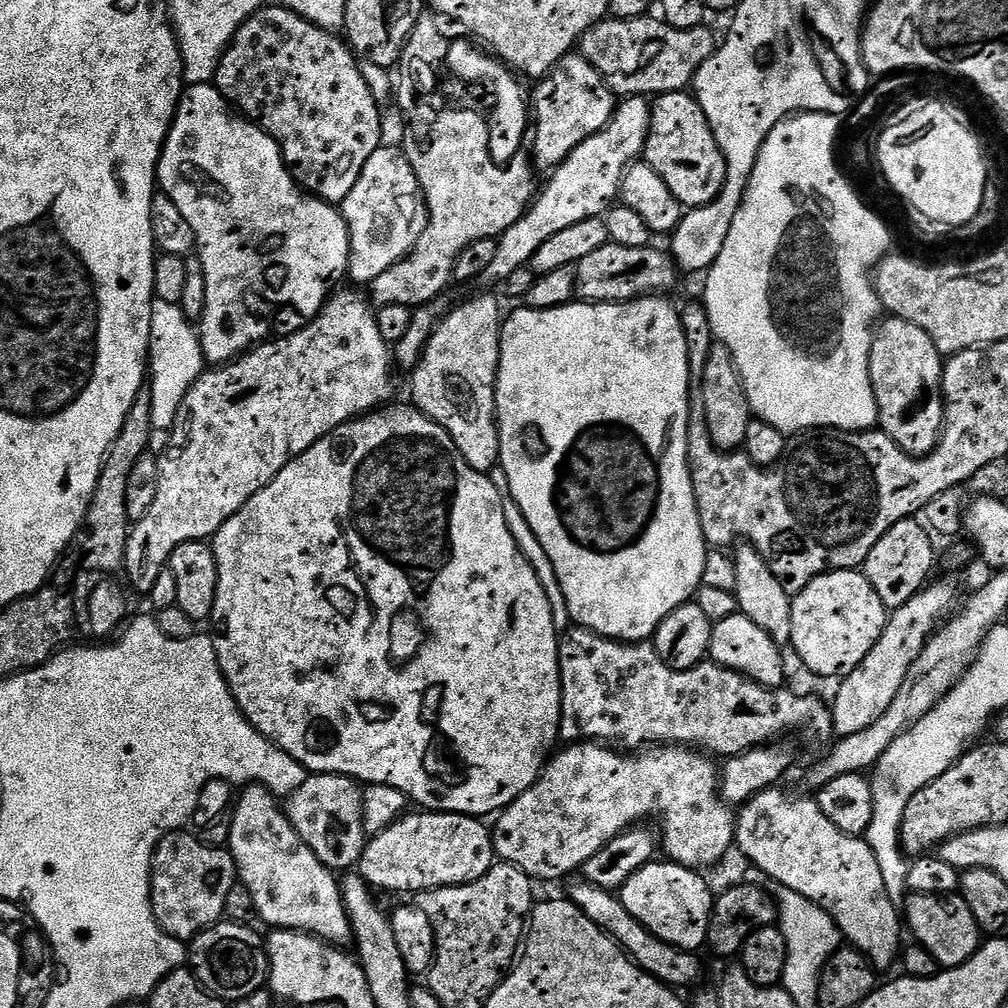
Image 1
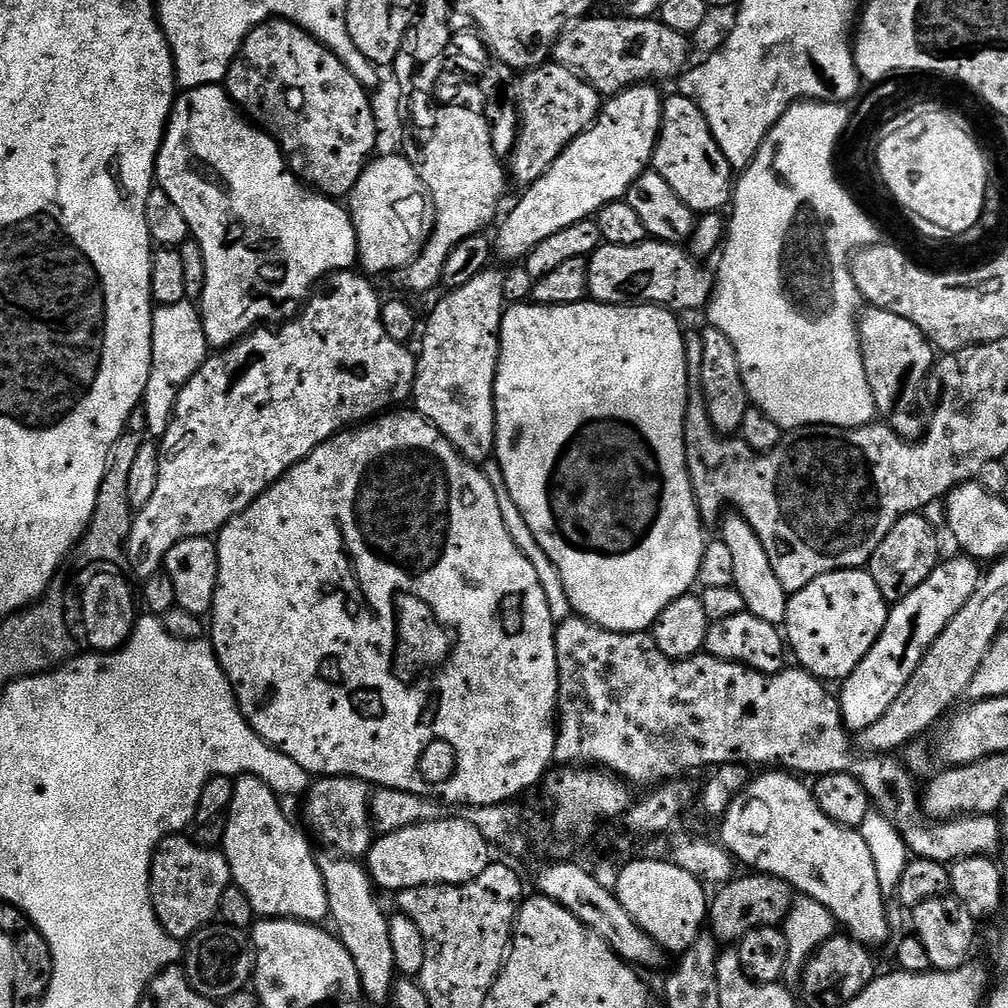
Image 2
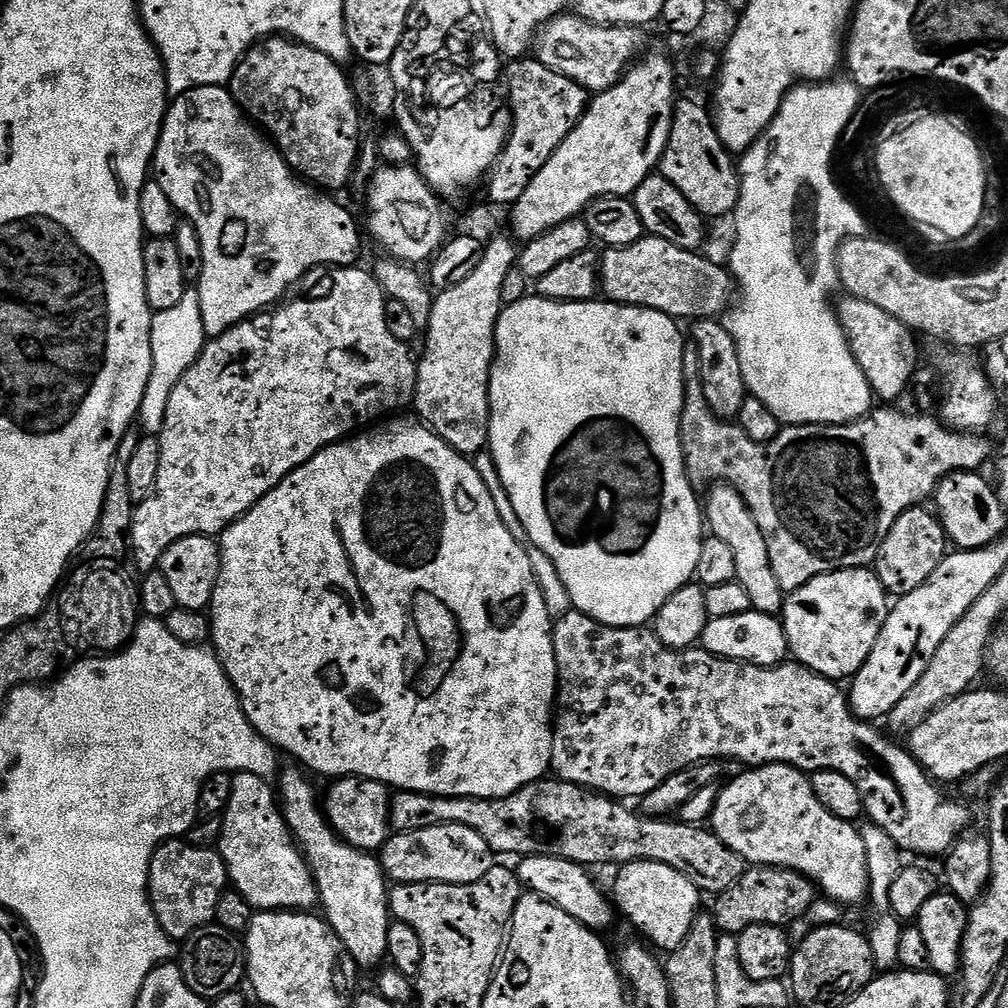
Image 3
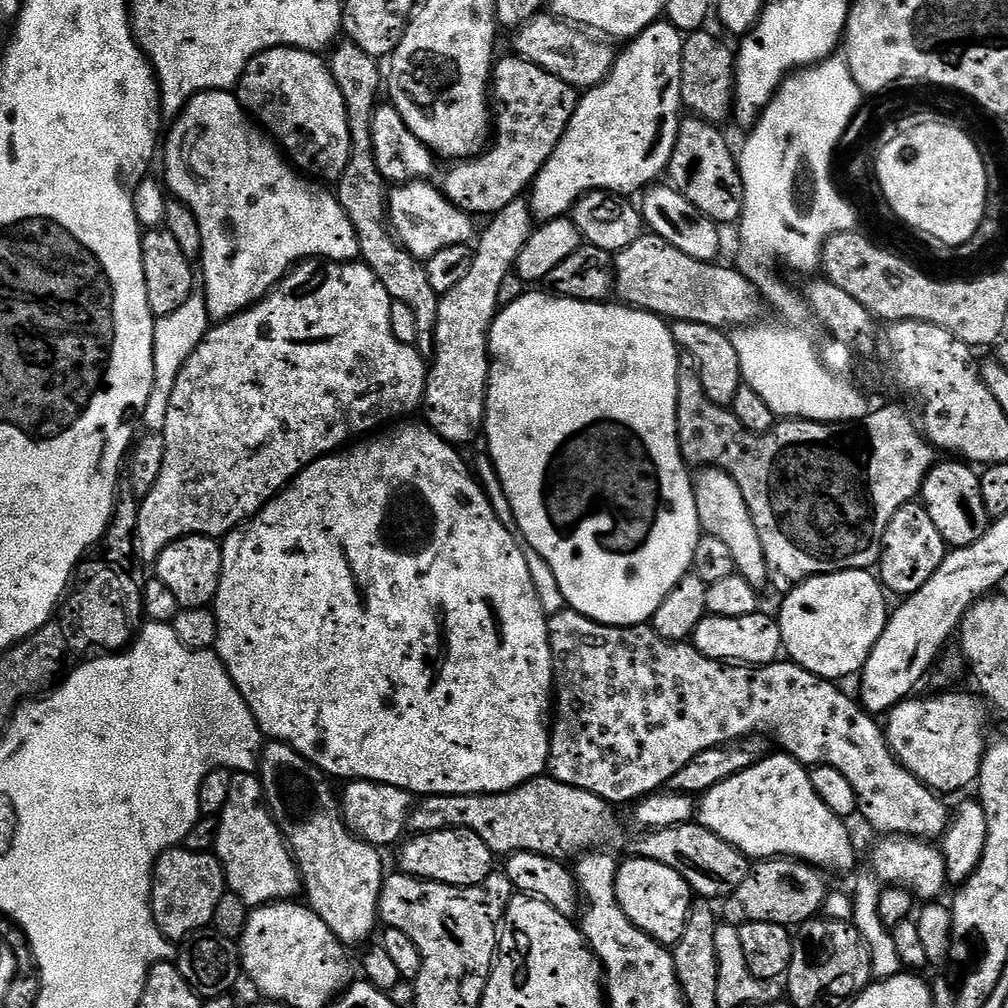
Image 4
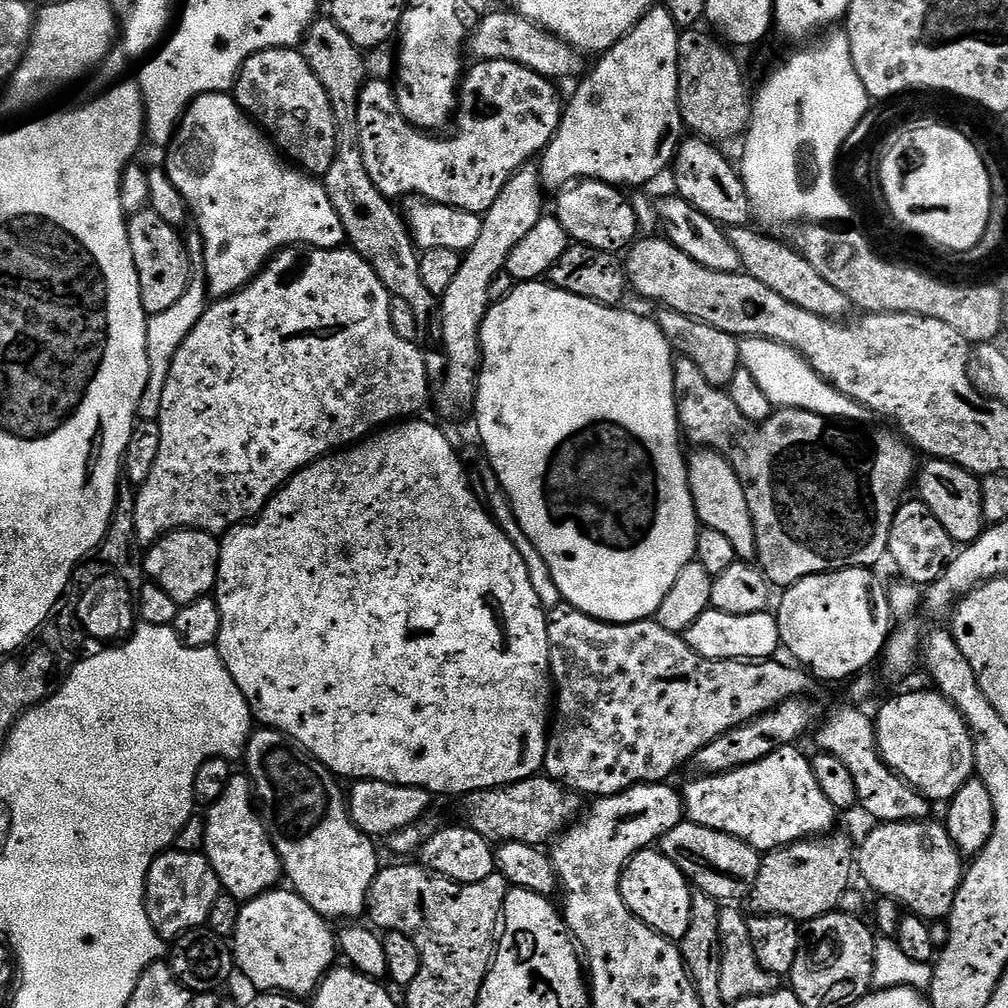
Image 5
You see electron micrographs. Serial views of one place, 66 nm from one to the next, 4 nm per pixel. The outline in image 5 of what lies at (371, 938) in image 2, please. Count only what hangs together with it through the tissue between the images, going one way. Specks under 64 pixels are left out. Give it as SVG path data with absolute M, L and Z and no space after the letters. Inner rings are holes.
M261 727L259 730L253 731L252 737L248 740L248 747L244 750L243 759L248 760L248 769L246 775L252 781L255 799L258 801L259 807L262 809L262 819L267 827L268 835L272 838L272 844L276 848L276 853L280 856L280 867L286 880L289 880L291 887L297 894L305 900L314 911L327 918L329 921L344 920L340 922L352 922L355 916L363 917L368 906L368 891L374 882L378 871L378 863L376 864L376 848L373 837L367 836L362 830L358 830L358 826L354 826L352 815L348 812L348 802L346 799L345 789L340 789L341 781L332 775L332 771L324 764L318 763L313 756L308 755L303 748L297 746L293 741L289 740L282 732L275 732L273 728Z

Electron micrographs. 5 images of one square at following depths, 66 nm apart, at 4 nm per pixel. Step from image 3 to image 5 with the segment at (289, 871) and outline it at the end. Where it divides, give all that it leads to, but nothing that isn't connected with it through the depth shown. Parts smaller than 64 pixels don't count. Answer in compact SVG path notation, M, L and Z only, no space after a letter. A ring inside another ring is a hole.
M233 774L226 786L226 794L207 809L208 825L204 828L202 851L212 863L221 889L238 902L253 900L275 889L282 880L280 856L272 844L267 827L254 803L252 781L244 774Z

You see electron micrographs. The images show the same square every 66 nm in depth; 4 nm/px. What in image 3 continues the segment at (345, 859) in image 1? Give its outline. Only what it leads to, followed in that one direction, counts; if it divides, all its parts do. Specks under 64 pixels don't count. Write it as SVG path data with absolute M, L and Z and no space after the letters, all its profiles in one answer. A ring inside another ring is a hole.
M342 776L322 800L324 815L328 817L330 826L350 846L363 852L379 853L390 835L388 815L392 792L387 784L371 780L365 776Z

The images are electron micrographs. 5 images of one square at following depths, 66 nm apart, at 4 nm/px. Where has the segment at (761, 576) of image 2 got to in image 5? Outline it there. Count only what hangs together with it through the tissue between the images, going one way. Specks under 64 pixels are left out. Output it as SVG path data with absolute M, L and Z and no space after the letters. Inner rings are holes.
M696 450L687 457L688 485L694 502L697 521L710 530L718 530L732 543L737 557L744 562L756 560L756 535L750 518L750 506L746 506L746 490L734 474L734 466L722 458L722 454Z

